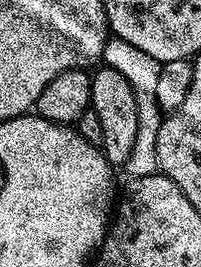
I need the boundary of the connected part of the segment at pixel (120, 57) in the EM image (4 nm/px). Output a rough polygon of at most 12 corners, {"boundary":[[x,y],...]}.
{"boundary":[[112,35],[102,63],[137,97],[137,139],[128,177],[159,172],[157,58]]}

